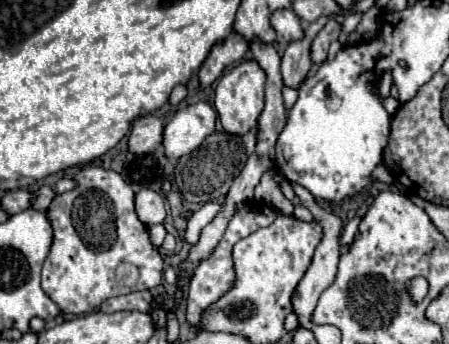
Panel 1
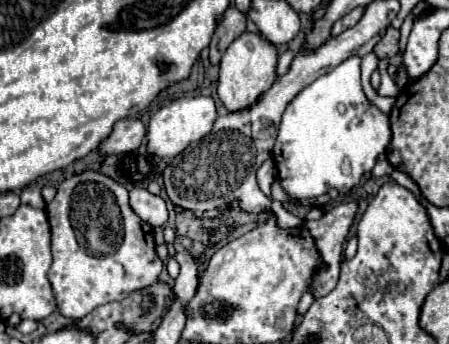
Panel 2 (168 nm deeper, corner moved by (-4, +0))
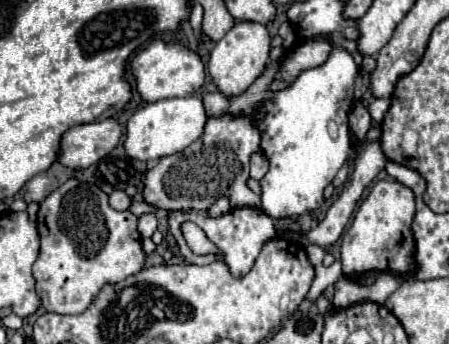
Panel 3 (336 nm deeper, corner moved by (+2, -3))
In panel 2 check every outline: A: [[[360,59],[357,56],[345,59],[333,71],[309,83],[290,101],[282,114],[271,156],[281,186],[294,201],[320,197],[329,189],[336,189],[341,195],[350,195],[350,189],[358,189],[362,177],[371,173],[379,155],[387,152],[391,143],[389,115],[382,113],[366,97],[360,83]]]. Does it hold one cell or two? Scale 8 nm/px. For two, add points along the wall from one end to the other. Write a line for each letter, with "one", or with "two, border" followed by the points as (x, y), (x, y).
A: one

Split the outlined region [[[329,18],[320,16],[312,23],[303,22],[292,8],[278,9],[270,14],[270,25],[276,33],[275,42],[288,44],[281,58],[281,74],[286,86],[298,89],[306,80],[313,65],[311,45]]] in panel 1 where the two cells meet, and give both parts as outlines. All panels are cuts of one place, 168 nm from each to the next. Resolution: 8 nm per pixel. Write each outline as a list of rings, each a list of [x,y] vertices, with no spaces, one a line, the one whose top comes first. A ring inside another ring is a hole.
[[[292,8],[278,9],[270,14],[270,25],[276,33],[275,42],[289,44],[301,39],[304,30],[302,20],[296,16]]]
[[[320,16],[312,23],[301,22],[304,35],[301,39],[289,43],[281,58],[281,74],[283,84],[286,86],[298,89],[306,80],[310,66],[313,65],[311,45],[328,23],[329,18],[329,16]]]

